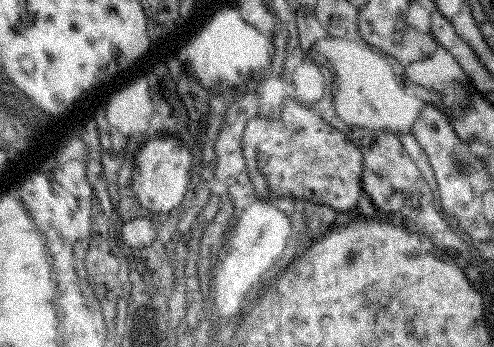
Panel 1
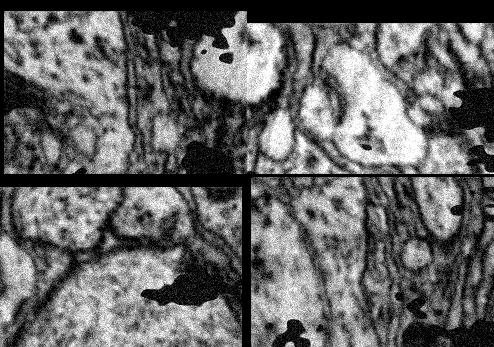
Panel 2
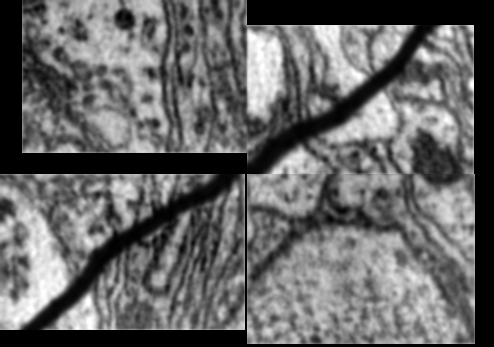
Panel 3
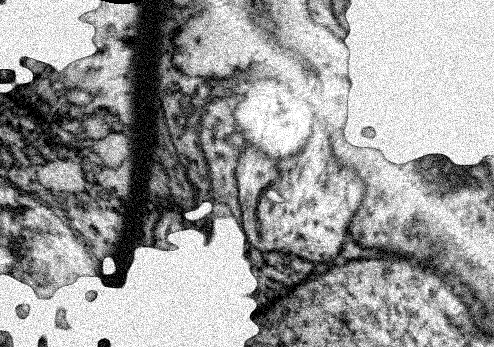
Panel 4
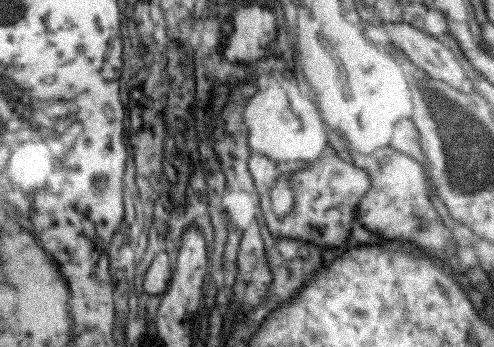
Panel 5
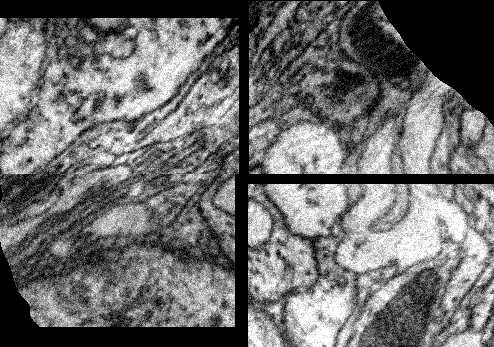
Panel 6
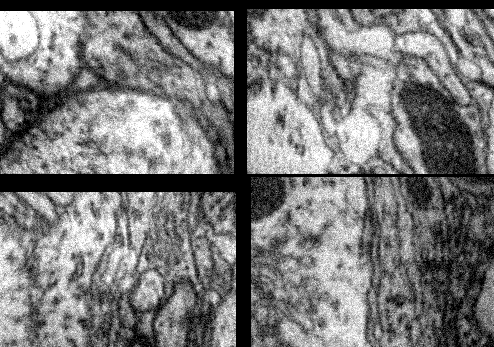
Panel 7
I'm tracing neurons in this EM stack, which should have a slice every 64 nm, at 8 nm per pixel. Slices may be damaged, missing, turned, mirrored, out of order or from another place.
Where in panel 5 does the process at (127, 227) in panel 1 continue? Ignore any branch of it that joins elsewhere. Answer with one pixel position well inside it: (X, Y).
(156, 280)

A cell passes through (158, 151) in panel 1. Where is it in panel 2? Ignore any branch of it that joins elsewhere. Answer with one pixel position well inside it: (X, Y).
(438, 193)

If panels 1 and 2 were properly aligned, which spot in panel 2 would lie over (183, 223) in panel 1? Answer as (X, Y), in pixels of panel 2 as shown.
(464, 242)

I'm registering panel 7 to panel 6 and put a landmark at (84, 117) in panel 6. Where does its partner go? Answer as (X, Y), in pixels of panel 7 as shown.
(86, 265)

